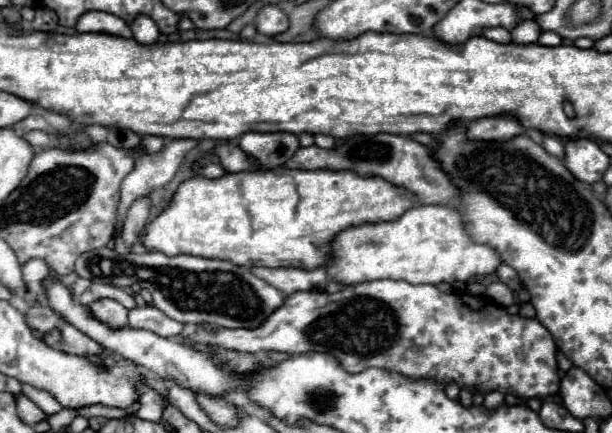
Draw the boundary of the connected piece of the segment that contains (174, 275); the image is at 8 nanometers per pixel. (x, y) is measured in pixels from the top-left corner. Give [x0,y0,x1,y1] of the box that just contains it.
[75,247,283,327]

